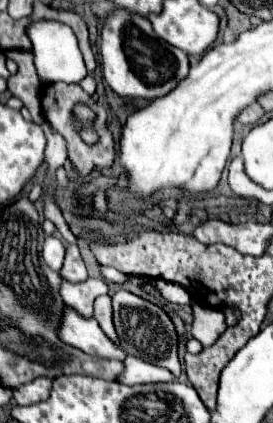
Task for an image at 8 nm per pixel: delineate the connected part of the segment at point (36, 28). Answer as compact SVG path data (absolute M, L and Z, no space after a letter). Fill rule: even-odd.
M37 20L27 26L27 36L33 44L35 68L43 82L69 82L69 84L75 82L77 84L87 76L83 56L77 46L77 38L67 24L55 22L55 20Z

